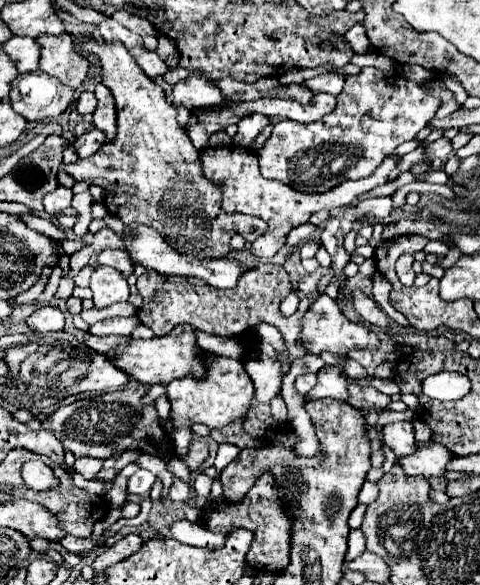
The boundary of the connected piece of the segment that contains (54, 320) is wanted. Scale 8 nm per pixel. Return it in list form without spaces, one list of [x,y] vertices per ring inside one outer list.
[[[40,307],[28,317],[28,327],[34,333],[52,333],[64,329],[64,313],[56,307]]]

